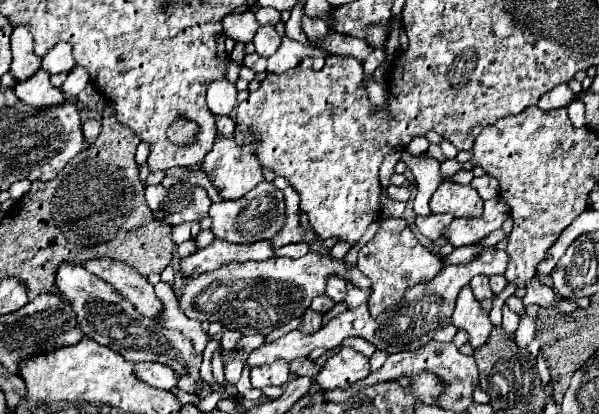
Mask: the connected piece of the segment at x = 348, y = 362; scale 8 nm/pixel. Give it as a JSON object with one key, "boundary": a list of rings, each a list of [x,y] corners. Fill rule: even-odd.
{"boundary":[[[342,347],[316,375],[316,383],[324,391],[348,389],[354,383],[366,379],[370,373],[370,359],[352,347]]]}

